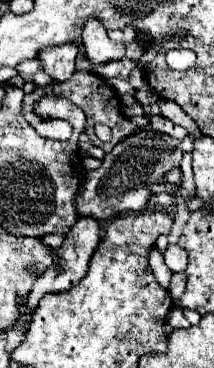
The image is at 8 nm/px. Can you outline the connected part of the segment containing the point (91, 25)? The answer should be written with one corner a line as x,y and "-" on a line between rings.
95,18
83,26
83,46
87,50
87,58
95,66
121,60
125,56
125,46
111,42
107,36
107,30

